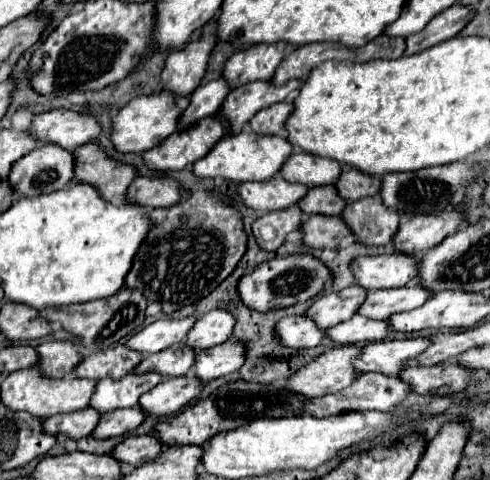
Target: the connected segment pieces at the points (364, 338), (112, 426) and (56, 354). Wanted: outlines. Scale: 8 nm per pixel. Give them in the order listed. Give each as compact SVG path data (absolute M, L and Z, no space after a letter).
M355 314L351 320L327 328L327 334L335 344L365 344L387 338L389 334L387 324L389 324L387 320L371 320L361 314Z
M141 406L119 408L101 414L99 426L93 430L93 438L111 438L135 430L145 420L145 412Z
M49 340L39 344L37 348L41 362L39 368L53 378L67 376L75 370L75 366L81 362L81 354L77 352L73 342L63 342L63 340Z

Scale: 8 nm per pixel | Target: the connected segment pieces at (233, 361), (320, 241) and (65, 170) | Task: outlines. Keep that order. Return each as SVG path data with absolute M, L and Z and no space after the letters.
M227 340L225 344L213 346L211 350L197 352L193 370L201 382L209 382L213 378L239 370L243 362L245 362L245 344L241 340Z
M315 214L303 222L303 240L311 248L337 248L341 238L347 236L351 230L343 222L341 216L325 216Z
M41 144L23 160L15 162L9 182L13 182L17 196L41 196L67 188L73 180L75 156L57 144Z

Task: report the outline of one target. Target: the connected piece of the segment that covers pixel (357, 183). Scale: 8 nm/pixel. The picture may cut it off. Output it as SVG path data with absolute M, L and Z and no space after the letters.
M349 168L349 170L343 170L343 174L341 174L341 178L337 180L335 186L337 186L339 194L347 202L355 202L359 198L379 194L379 190L381 190L381 178L375 178L375 176L363 174L361 170Z

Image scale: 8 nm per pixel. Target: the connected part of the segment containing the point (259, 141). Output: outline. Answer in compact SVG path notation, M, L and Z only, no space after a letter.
M243 130L235 136L225 136L213 146L213 150L193 164L193 172L199 178L225 178L233 182L251 182L251 180L269 180L279 174L283 162L291 156L293 146L283 136L265 136L251 130Z

